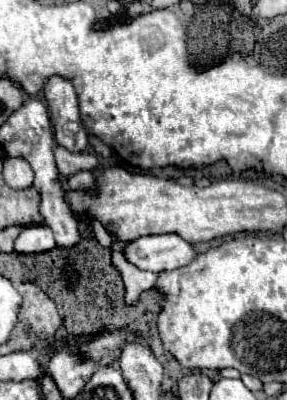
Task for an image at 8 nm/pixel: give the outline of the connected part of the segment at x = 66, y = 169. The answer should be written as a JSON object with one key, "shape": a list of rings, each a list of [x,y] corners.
{"shape":[[[60,144],[54,146],[54,158],[64,178],[68,178],[70,174],[76,174],[78,170],[94,170],[98,166],[98,158],[94,154],[86,154],[86,152],[74,154],[70,150],[64,150]]]}

